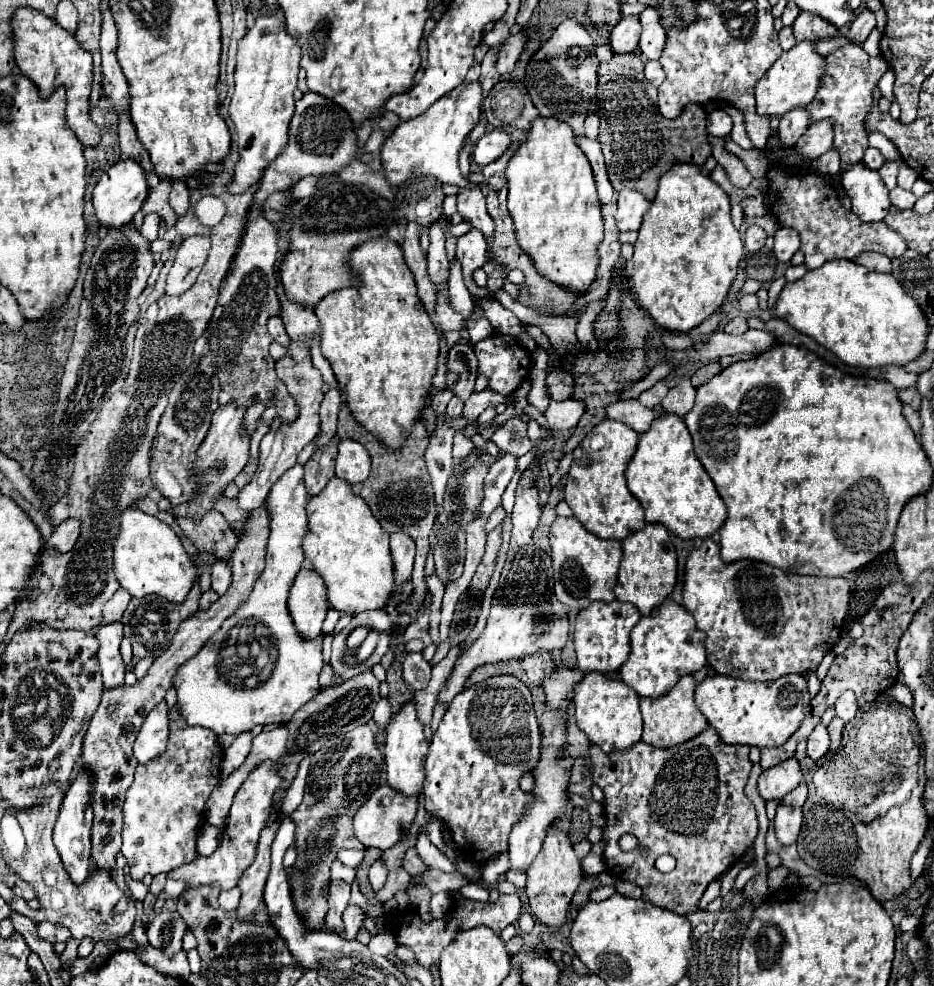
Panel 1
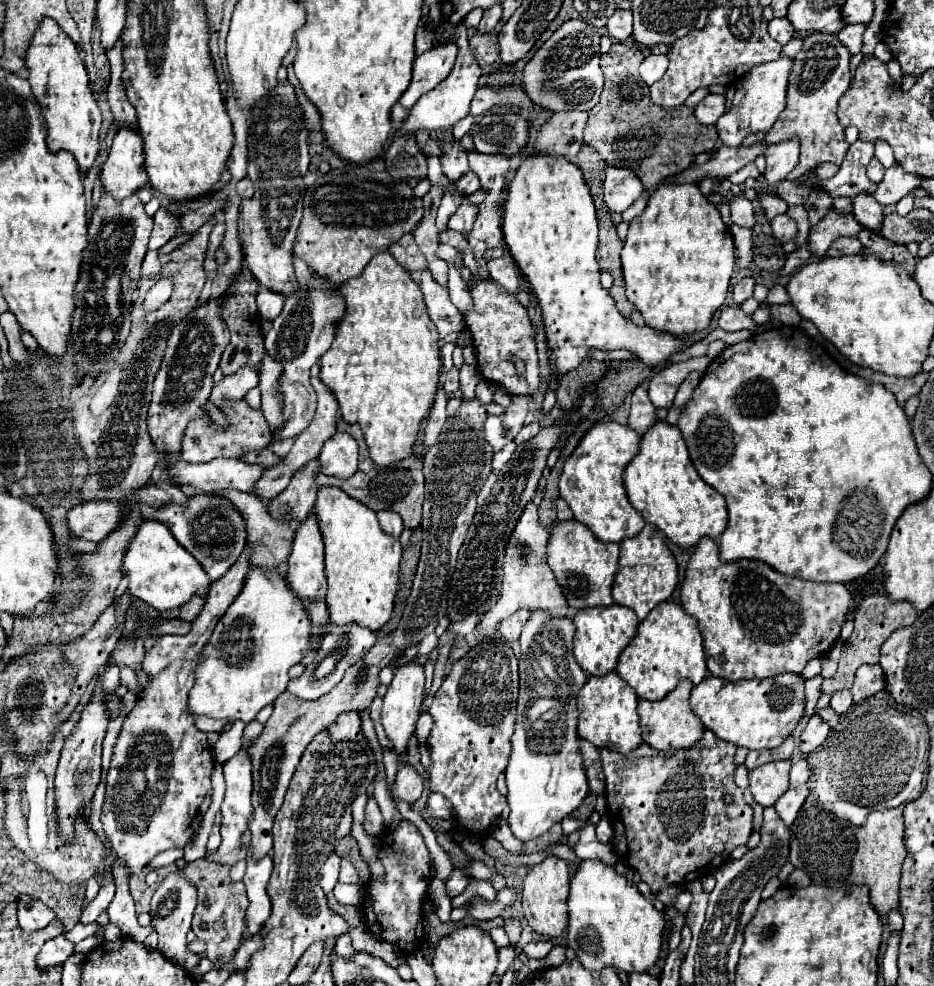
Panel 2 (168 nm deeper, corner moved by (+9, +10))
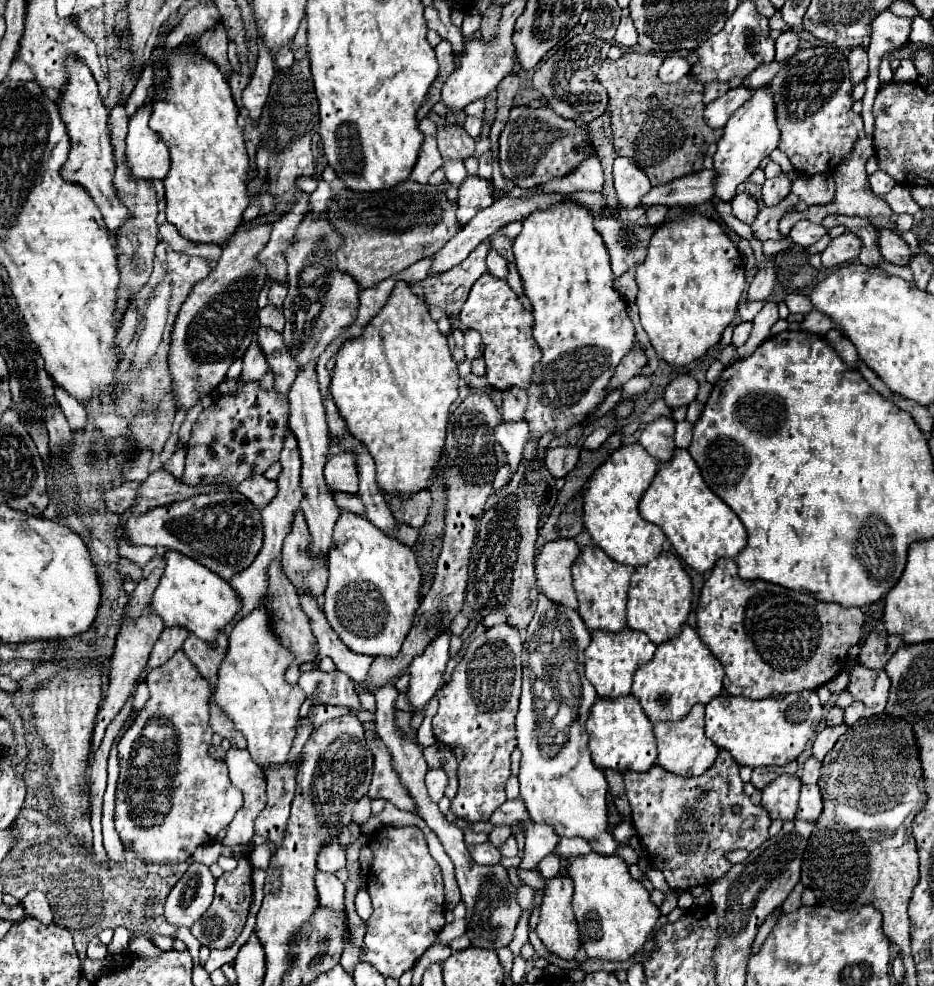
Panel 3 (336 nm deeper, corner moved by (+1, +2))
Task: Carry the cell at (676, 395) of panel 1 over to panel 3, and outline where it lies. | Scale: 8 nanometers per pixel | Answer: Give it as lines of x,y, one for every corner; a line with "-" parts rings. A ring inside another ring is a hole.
680,421
676,423
676,447
682,447
682,449
688,449
690,441
692,441
692,423
690,421

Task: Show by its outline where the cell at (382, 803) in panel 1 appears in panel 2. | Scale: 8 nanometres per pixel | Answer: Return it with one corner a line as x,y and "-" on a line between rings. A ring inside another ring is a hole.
404,765
396,773
396,779
394,779
392,787
390,787
390,795
400,799
400,801
412,803
412,801
420,799
422,789
424,789
424,779
414,769

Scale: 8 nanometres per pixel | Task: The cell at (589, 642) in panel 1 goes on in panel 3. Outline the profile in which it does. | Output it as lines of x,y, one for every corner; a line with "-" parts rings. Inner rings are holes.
624,629
622,633
608,633
608,631
594,631
592,643
586,649
586,679
596,687
598,697
604,699
618,699
624,695
630,695
632,687
632,675
638,667
646,665
654,657
656,645
648,639
648,635

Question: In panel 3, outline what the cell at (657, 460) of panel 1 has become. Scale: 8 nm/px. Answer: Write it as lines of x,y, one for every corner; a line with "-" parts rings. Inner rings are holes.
676,449
670,463
660,463
660,471
650,489
644,493
638,509
646,521
658,525
666,533
676,553
698,573
710,571
720,557
734,559
746,547
748,537
742,521
706,487
686,449

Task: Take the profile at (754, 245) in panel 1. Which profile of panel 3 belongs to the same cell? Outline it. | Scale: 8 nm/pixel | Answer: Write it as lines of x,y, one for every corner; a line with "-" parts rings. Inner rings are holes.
738,193
734,199
732,199
732,213
734,217
738,217
740,221
744,223
750,223
752,219
756,219
758,215
758,201
750,195
750,193

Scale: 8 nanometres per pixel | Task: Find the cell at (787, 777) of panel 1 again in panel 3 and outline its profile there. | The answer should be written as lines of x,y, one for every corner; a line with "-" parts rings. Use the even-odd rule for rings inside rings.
782,775
762,791
762,807
772,819
790,821
796,817
802,781
796,775

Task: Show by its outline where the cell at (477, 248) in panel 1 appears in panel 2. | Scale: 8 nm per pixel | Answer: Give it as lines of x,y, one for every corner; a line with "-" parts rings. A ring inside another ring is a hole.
466,199
462,201
462,205
458,207
458,211
450,217
448,221
448,229
452,231
458,231
462,235
468,235
474,227
474,221
476,221
476,215
478,215
478,207
468,203

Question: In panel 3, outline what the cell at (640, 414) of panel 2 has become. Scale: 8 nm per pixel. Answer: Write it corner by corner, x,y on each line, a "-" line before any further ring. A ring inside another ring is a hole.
660,417
652,421
640,435
642,447
656,457
658,461
670,461
672,453
676,449
674,443
674,421
670,417

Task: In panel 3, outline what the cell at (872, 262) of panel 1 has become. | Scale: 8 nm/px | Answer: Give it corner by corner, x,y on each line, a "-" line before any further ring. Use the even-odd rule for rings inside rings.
842,233
840,237
832,239
830,245
826,247
826,251
822,251
822,265
824,267
838,267
844,265
848,261
852,261
854,257
858,257
860,253
860,239
852,233

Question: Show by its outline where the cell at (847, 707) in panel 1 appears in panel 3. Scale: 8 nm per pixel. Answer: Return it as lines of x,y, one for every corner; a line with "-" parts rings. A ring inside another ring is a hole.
854,701
850,707
844,709
844,723
846,725
854,725
862,717
862,711
864,711
864,703

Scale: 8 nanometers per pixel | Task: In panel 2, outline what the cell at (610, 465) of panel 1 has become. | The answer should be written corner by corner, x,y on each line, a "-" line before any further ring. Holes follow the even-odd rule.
596,421
564,463
558,491
570,505
574,519
584,523
600,541
620,543
624,537
634,537
644,527
644,519
630,505
622,481
626,465
638,453
638,443
640,435
632,427
616,421

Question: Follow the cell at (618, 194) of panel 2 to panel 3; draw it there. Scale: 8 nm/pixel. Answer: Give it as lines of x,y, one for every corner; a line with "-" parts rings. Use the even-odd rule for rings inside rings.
616,157
614,161
614,187
618,201
626,209
638,207
638,199
650,191
650,181
642,169
638,169
628,157

